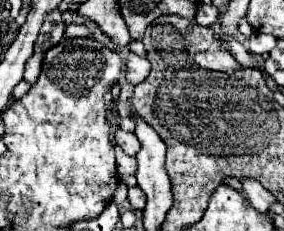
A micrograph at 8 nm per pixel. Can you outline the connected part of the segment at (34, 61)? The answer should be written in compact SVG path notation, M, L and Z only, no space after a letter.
M33 53L25 65L25 75L23 79L29 83L35 83L39 73L41 73L41 63L43 63L43 53Z

